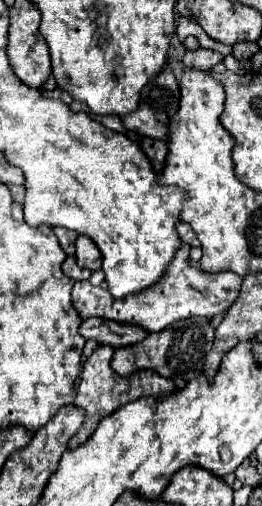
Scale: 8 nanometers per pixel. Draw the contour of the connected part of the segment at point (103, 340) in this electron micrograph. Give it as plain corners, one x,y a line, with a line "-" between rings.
87,318
79,328
85,340
95,340
99,344
107,344
113,348
123,348
127,344
135,344
145,338
145,330
105,318

